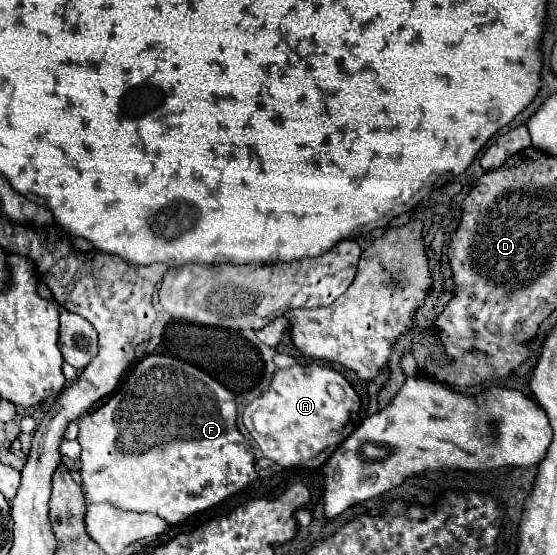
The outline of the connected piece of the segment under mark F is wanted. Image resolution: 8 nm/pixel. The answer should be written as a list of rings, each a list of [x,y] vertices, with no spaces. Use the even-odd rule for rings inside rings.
[[[169,356],[143,358],[105,406],[79,420],[79,474],[85,504],[109,502],[129,512],[153,512],[169,524],[219,506],[257,480],[253,448],[239,432],[235,418],[233,394],[203,370]]]

